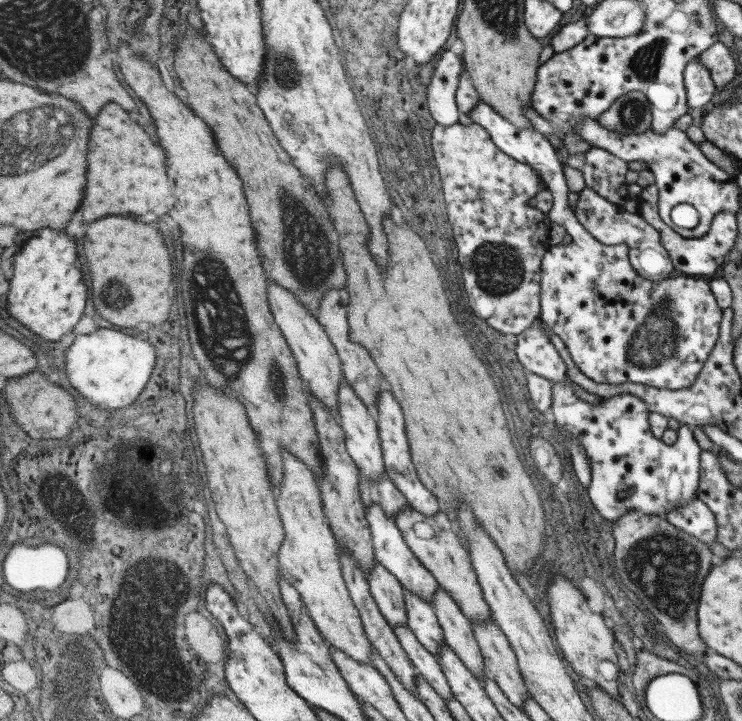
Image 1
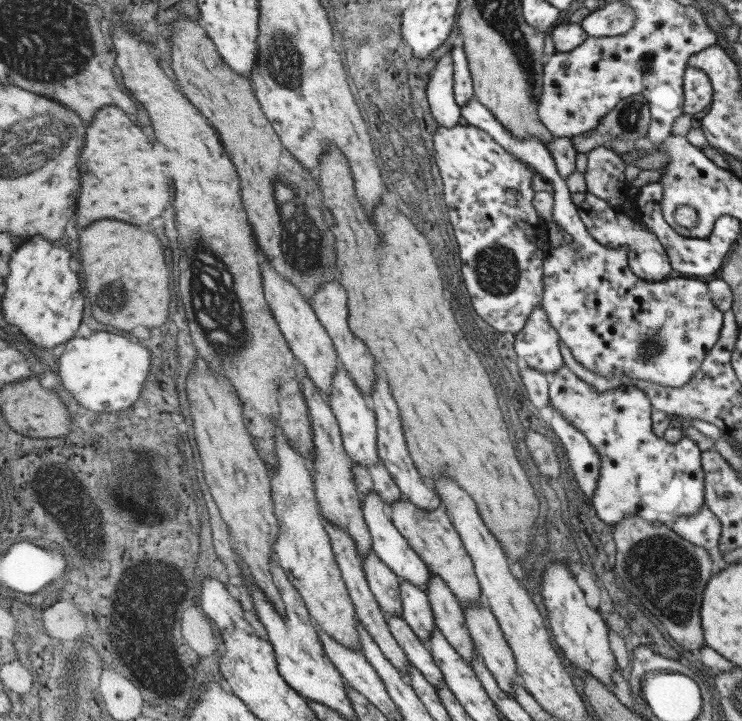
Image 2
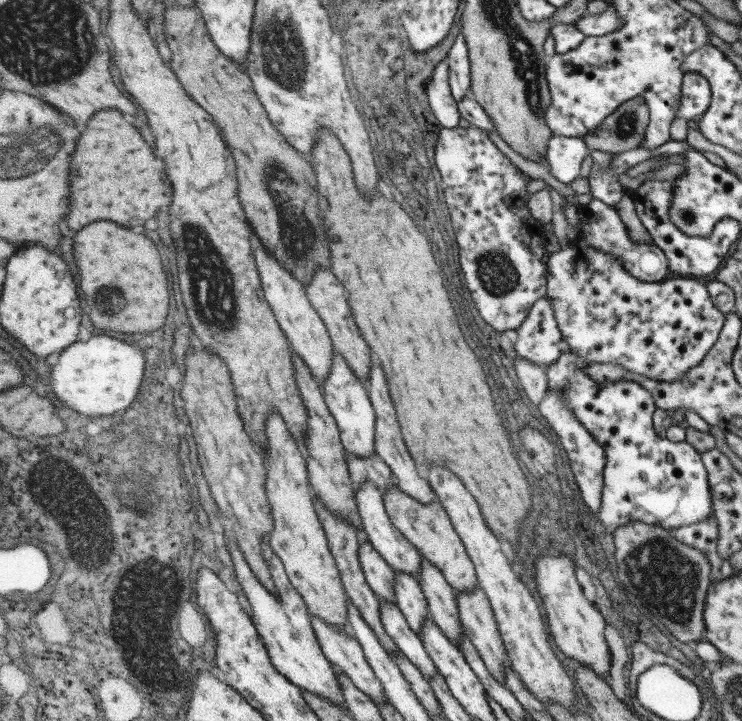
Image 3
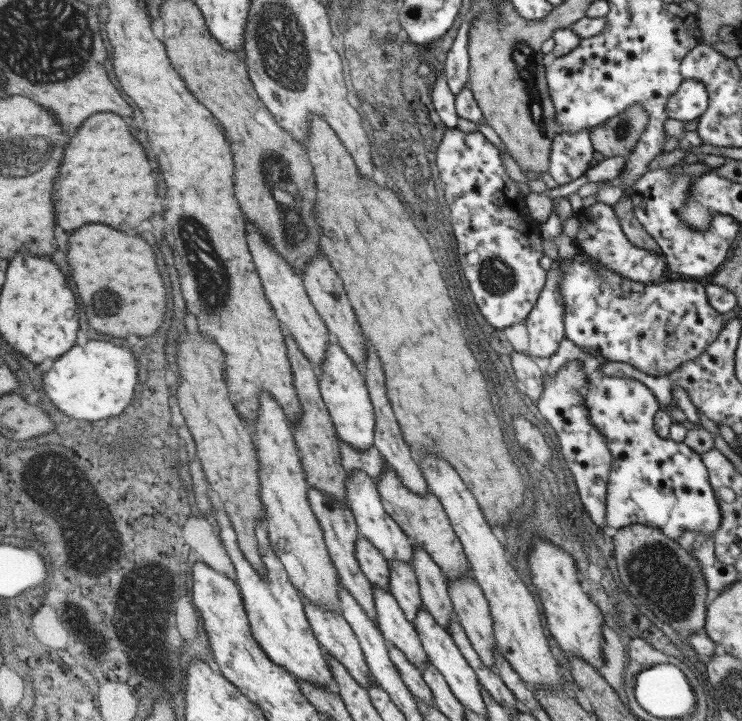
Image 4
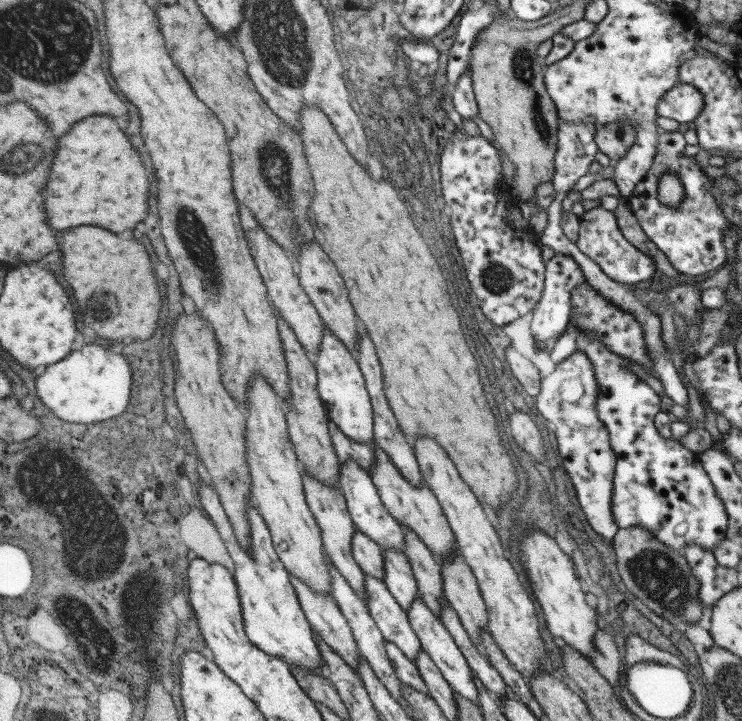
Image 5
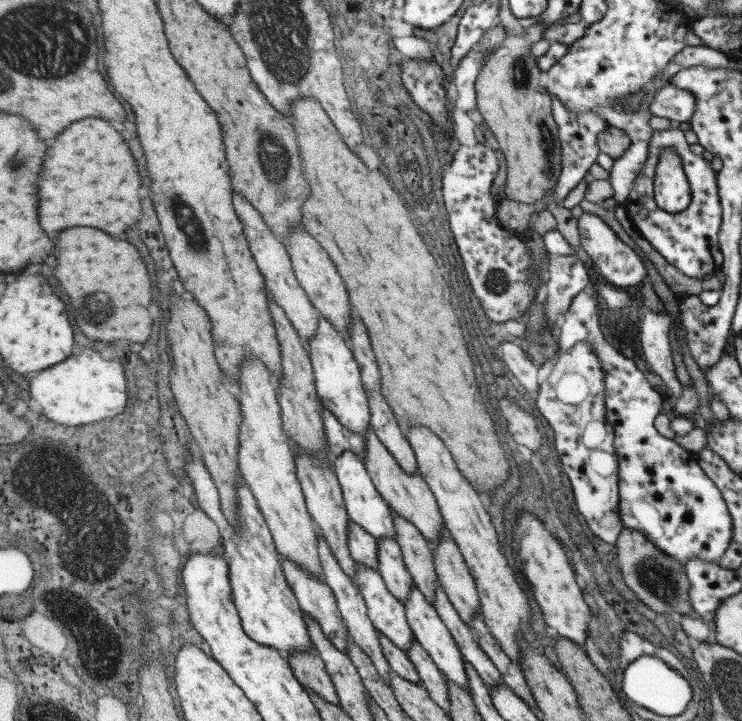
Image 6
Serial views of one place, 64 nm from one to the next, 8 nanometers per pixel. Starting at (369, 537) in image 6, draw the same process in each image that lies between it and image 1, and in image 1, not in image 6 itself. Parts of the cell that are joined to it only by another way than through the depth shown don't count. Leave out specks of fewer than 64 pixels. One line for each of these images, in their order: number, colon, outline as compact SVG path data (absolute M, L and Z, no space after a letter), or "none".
1: M377 562L373 566L371 576L369 576L369 586L371 586L371 592L373 592L381 612L389 620L389 624L393 628L395 626L405 626L407 624L407 614L405 614L403 588L395 580L395 576L381 562Z
2: M375 548L363 556L367 582L377 596L381 608L387 616L401 616L401 600L399 600L399 578L391 572L391 568L379 558Z
3: M367 540L361 542L361 552L359 554L361 554L363 572L365 572L365 578L367 578L369 586L379 594L381 602L393 602L395 604L395 590L393 590L395 572L391 568L391 564Z
4: M361 536L361 540L357 542L357 558L361 562L361 570L367 576L367 580L373 586L391 592L391 562L369 538Z
5: M357 530L353 538L353 554L365 574L385 580L385 550L377 540Z

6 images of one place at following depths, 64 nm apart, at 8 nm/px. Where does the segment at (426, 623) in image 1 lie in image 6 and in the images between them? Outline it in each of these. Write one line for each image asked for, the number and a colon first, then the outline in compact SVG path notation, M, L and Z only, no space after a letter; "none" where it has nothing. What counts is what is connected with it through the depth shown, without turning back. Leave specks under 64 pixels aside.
2: M407 580L399 582L399 600L401 600L401 618L409 624L413 634L427 644L431 638L431 632L435 628L433 612L427 600L427 594Z
3: M395 572L393 590L395 590L395 606L399 606L409 628L421 636L421 624L429 620L429 610L425 596L419 588L419 580L415 580L409 574Z
4: M399 560L391 562L391 596L401 606L405 618L413 624L415 614L419 612L419 608L423 608L423 602L413 568Z
5: M397 548L385 550L385 584L391 590L395 602L407 612L419 590L405 554Z
6: M393 538L379 540L379 574L383 576L391 594L401 604L405 604L409 590L413 586L413 580L405 570L405 564L401 558L401 548L399 548L397 540L393 540Z

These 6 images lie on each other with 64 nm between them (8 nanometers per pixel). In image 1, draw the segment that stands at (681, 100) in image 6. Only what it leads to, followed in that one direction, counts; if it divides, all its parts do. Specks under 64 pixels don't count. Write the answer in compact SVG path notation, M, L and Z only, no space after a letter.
M691 60L685 66L683 88L687 94L687 106L689 108L701 108L703 104L711 102L711 98L715 94L715 86L713 86L709 70L703 64L699 64L697 60Z

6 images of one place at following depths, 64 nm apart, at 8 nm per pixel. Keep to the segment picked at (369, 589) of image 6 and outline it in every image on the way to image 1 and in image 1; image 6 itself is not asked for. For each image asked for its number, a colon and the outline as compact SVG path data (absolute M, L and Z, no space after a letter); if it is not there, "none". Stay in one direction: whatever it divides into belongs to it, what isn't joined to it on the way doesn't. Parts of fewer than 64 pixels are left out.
1: M395 626L393 628L399 644L401 644L401 650L405 650L407 658L411 660L415 672L419 676L425 678L425 682L443 698L443 700L451 700L453 698L453 692L447 684L447 678L445 674L441 672L439 668L439 662L435 658L435 654L431 654L429 650L425 650L421 646L421 642L415 638L415 634L407 628L407 626Z
2: M387 616L387 620L389 620L389 626L391 626L391 636L395 638L399 648L407 656L409 664L415 666L429 684L439 688L445 680L443 680L441 670L433 662L433 656L427 650L427 646L413 634L409 624L401 616Z
3: M381 602L381 618L383 618L383 626L387 630L387 634L391 636L393 644L397 646L397 650L425 676L431 678L435 676L437 668L433 666L431 658L427 656L425 648L423 648L423 640L419 638L417 632L413 632L405 620L405 616L401 614L399 606L395 606L393 602Z
4: M375 586L375 604L377 604L377 620L379 628L385 634L389 646L397 646L405 658L419 670L427 666L427 654L423 652L419 634L415 632L413 624L405 618L401 606L395 602L389 590Z
5: M365 574L365 588L371 616L383 630L387 642L393 642L411 662L415 662L415 656L421 650L421 642L407 620L407 612L395 602L385 580Z

